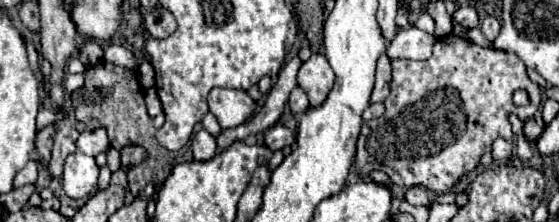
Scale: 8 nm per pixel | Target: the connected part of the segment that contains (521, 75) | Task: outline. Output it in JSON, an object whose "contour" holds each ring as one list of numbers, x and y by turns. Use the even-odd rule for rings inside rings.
{"contour":[[448,34,448,38,436,40,434,54,426,62,392,62,390,96,384,100,386,112,380,118,362,124,356,152,356,170,362,176,368,176,370,170,378,170,382,164,386,164,402,176,402,186,406,188,422,184,436,194,450,192,464,174,476,170,480,156,484,152,490,152,490,146,498,136,504,140,512,140,508,114,514,112,516,116,520,116,520,120,532,118,540,106,540,100,542,94,538,84,528,78,526,66,516,54,496,48,480,48,470,40],[518,88,524,88,530,94,530,104,524,108,518,108,512,102,512,92]]}

